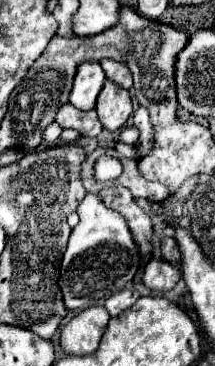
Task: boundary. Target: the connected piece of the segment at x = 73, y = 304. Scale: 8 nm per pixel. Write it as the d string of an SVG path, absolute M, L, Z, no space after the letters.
M85 195L81 205L77 207L77 215L79 215L79 225L71 231L71 237L69 237L69 243L67 243L63 261L61 261L61 277L59 277L63 303L69 311L79 311L79 309L87 309L93 305L103 305L105 299L109 299L113 293L125 289L125 285L135 277L139 263L141 263L139 251L133 243L133 237L127 229L125 219L121 219L121 215L117 215L115 211L109 211L99 201L99 195Z

